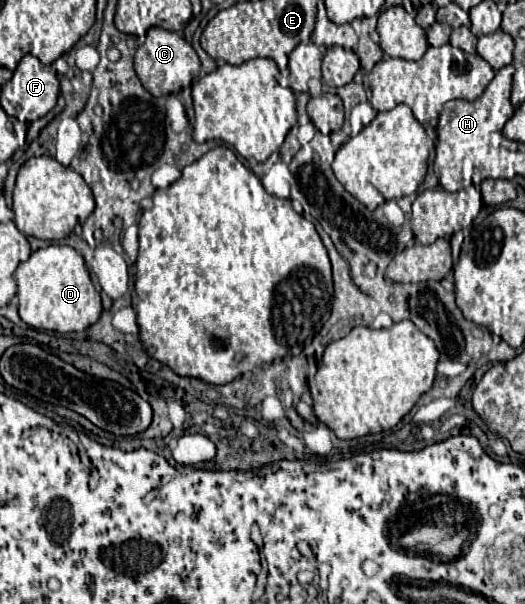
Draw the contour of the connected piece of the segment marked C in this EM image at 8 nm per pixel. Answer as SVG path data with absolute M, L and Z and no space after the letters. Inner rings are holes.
M151 28L145 42L137 48L135 72L147 92L153 96L169 96L191 87L193 78L199 74L199 58L191 44L187 44L179 34L165 28Z

